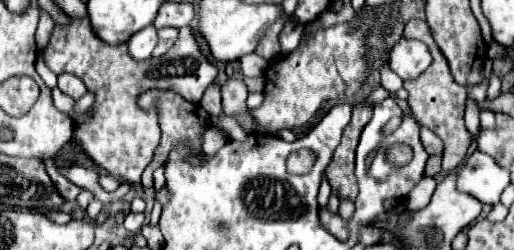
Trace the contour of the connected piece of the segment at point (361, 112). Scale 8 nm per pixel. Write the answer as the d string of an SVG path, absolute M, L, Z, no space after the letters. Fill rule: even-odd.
M362 103L362 109L358 109L356 115L346 125L342 141L336 147L332 161L326 169L326 177L332 185L332 189L340 191L340 197L356 199L358 194L357 180L354 177L354 151L356 151L360 133L370 119L372 119L372 105Z

